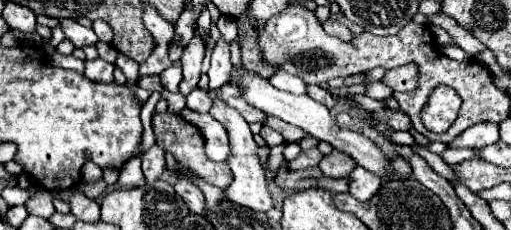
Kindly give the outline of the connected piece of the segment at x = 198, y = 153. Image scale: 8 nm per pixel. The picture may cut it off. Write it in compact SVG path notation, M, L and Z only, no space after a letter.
M154 113L152 117L152 127L154 127L154 135L156 135L156 143L160 143L160 147L166 147L166 151L170 151L174 155L174 159L190 169L194 169L206 183L216 185L223 191L233 181L233 174L230 167L226 163L214 163L206 157L204 153L204 142L202 133L196 125L188 123L180 113Z

